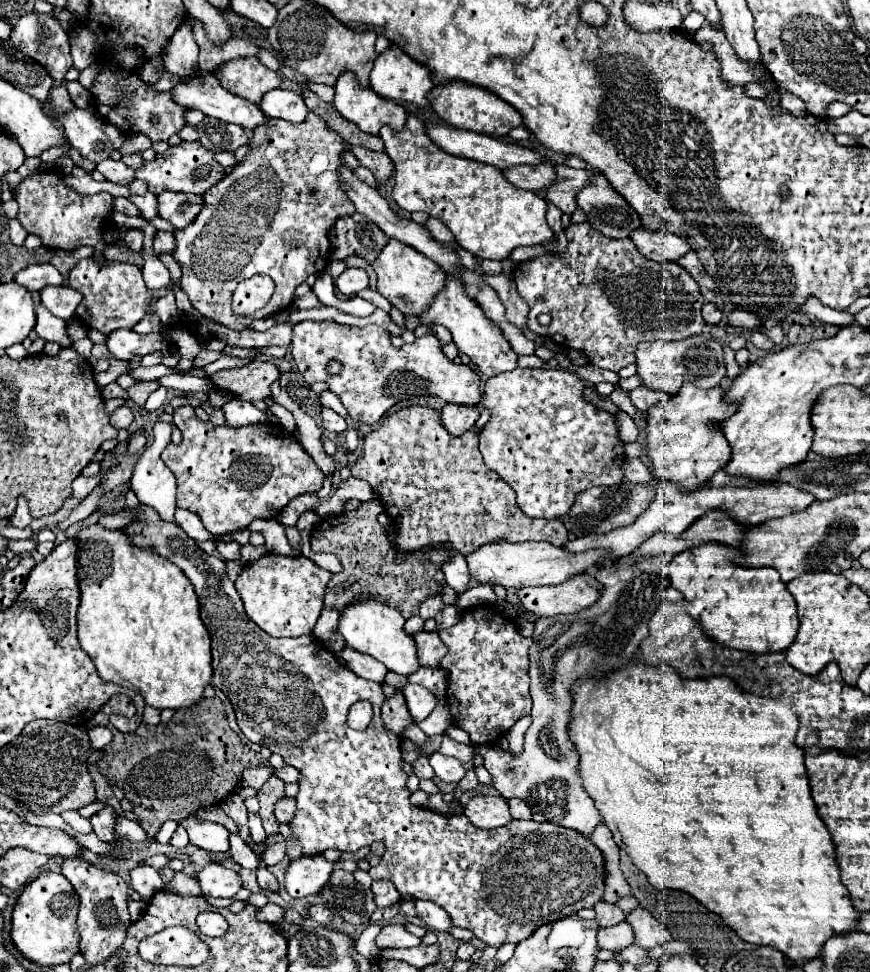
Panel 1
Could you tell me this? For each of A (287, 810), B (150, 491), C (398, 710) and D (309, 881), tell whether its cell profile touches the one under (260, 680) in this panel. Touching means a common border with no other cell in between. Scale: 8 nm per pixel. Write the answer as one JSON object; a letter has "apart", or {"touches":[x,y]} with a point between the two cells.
{"A":{"touches":[294,811]},"B":{"touches":[156,513]},"C":{"touches":[383,722]},"D":{"touches":[312,855]}}

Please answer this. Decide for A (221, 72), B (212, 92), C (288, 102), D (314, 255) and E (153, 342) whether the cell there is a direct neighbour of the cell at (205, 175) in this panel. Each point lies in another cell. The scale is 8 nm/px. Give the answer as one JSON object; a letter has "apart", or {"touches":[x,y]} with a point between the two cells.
{"A":"apart","B":"apart","C":"apart","D":{"touches":[214,185]},"E":"apart"}

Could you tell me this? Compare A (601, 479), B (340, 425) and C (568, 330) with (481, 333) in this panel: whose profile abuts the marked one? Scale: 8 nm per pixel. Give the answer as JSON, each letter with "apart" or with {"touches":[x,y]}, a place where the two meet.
{"A":{"touches":[501,373]},"B":"apart","C":"apart"}

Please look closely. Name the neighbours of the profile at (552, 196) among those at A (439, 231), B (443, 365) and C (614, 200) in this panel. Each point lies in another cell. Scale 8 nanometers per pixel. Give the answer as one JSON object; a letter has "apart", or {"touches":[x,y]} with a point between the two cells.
{"A":"apart","B":"apart","C":{"touches":[582,187]}}

